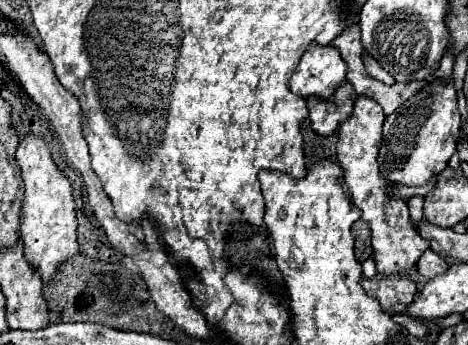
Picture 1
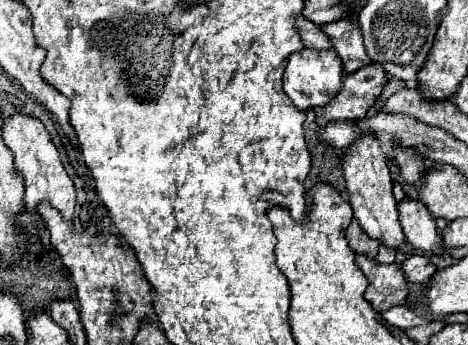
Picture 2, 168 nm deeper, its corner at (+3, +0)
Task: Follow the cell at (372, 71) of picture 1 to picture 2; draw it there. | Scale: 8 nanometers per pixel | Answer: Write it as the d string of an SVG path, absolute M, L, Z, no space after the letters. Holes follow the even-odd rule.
M345 17L335 23L323 25L325 33L331 37L333 47L337 55L343 61L345 73L355 73L365 65L371 65L373 61L369 59L365 45L363 45L363 35L359 29L357 17Z

